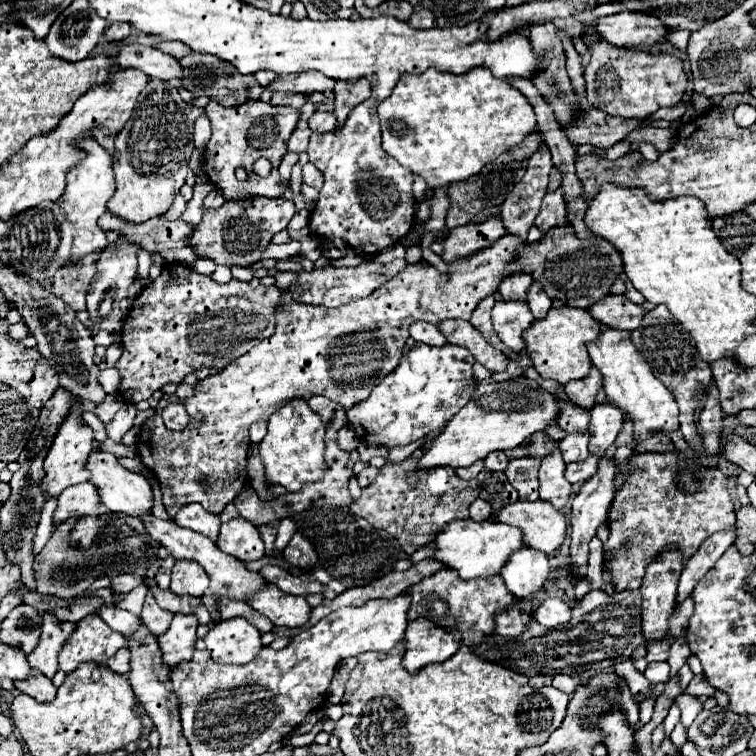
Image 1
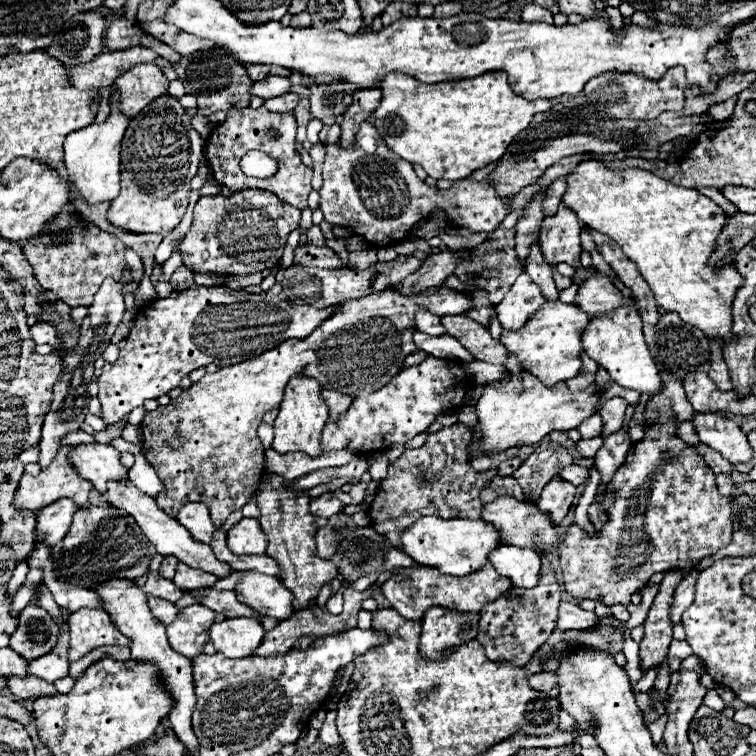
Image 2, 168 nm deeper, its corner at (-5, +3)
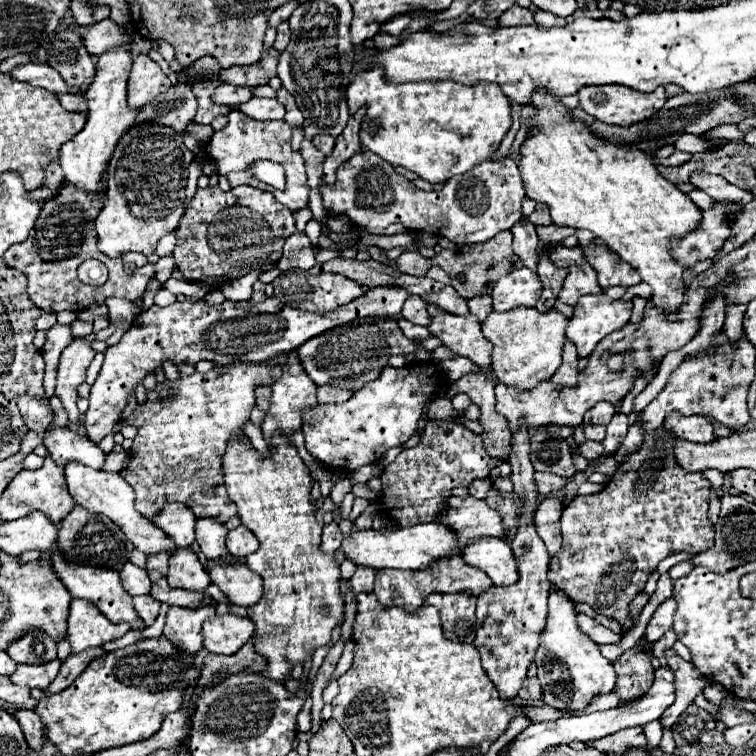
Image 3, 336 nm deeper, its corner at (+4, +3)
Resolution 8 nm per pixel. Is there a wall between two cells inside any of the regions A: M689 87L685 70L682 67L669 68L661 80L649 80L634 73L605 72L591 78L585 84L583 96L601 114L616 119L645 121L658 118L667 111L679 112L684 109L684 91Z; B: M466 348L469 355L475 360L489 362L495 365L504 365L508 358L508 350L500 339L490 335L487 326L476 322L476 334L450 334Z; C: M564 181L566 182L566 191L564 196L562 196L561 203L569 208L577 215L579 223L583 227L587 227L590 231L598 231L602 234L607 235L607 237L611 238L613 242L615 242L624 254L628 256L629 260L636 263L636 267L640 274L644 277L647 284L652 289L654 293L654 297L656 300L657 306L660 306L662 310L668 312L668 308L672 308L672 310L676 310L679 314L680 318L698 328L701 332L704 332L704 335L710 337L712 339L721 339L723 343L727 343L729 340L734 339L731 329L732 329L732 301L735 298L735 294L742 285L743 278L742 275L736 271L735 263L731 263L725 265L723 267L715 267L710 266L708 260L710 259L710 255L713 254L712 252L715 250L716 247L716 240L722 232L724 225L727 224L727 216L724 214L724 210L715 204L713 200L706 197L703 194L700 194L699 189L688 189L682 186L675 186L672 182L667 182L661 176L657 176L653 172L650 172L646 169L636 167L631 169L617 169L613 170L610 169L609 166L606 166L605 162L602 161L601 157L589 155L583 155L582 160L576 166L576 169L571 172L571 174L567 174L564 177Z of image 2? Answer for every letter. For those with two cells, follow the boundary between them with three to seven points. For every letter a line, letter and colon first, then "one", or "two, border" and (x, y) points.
A: one
B: one
C: one

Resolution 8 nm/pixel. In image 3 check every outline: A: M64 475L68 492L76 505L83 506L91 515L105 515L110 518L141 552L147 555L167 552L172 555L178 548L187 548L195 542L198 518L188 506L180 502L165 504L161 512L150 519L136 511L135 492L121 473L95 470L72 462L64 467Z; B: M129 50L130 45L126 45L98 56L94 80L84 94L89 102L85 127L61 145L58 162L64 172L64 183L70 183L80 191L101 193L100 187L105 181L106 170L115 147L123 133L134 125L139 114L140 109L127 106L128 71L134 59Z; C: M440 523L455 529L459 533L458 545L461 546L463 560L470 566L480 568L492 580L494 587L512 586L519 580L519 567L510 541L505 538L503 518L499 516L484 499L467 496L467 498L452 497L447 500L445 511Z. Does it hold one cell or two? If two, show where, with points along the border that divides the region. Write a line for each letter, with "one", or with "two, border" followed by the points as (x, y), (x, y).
A: two, border (152, 519), (173, 540), (177, 548)
B: one
C: two, border (503, 539), (493, 537), (477, 538), (461, 548)

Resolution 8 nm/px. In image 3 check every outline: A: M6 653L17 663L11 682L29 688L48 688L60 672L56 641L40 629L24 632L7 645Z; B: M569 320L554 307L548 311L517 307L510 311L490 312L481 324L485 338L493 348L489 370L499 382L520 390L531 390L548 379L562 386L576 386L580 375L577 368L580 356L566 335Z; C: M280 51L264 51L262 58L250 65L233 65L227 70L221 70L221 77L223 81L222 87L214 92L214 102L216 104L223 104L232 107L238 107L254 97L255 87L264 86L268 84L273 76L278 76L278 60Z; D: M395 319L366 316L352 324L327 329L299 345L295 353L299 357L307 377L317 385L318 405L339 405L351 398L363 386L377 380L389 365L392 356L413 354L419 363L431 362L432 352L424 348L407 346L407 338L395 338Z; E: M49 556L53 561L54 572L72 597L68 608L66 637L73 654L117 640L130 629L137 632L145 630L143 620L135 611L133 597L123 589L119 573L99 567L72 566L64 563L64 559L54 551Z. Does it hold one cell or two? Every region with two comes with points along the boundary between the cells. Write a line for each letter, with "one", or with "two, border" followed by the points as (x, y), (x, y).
A: two, border (56, 658), (54, 657), (44, 663), (17, 664)
B: two, border (567, 338), (563, 344), (561, 362), (551, 378)
C: two, border (224, 83), (228, 82), (254, 87)
D: two, border (317, 387), (328, 384), (347, 389), (351, 393)
E: two, border (72, 599), (86, 599), (110, 621), (115, 623), (125, 622), (130, 628)

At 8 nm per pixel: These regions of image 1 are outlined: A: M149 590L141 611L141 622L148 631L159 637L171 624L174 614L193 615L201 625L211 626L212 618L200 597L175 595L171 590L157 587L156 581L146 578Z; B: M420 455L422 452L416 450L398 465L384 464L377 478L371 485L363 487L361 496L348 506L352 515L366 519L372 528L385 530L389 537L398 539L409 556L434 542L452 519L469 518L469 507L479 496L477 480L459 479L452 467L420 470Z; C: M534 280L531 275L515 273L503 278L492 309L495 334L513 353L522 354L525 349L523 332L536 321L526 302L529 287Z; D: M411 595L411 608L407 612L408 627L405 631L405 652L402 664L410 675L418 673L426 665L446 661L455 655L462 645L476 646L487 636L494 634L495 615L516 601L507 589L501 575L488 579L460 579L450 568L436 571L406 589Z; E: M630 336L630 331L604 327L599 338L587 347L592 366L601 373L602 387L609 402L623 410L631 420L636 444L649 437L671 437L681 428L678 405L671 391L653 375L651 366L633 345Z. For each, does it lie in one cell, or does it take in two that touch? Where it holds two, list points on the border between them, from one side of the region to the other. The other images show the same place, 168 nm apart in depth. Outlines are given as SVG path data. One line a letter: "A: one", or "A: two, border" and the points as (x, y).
A: two, border (149, 588), (156, 602), (173, 614)
B: one
C: two, border (497, 299), (511, 300), (525, 302)
D: two, border (408, 622), (417, 617), (427, 618), (446, 630), (455, 631), (460, 637), (461, 646)
E: one

